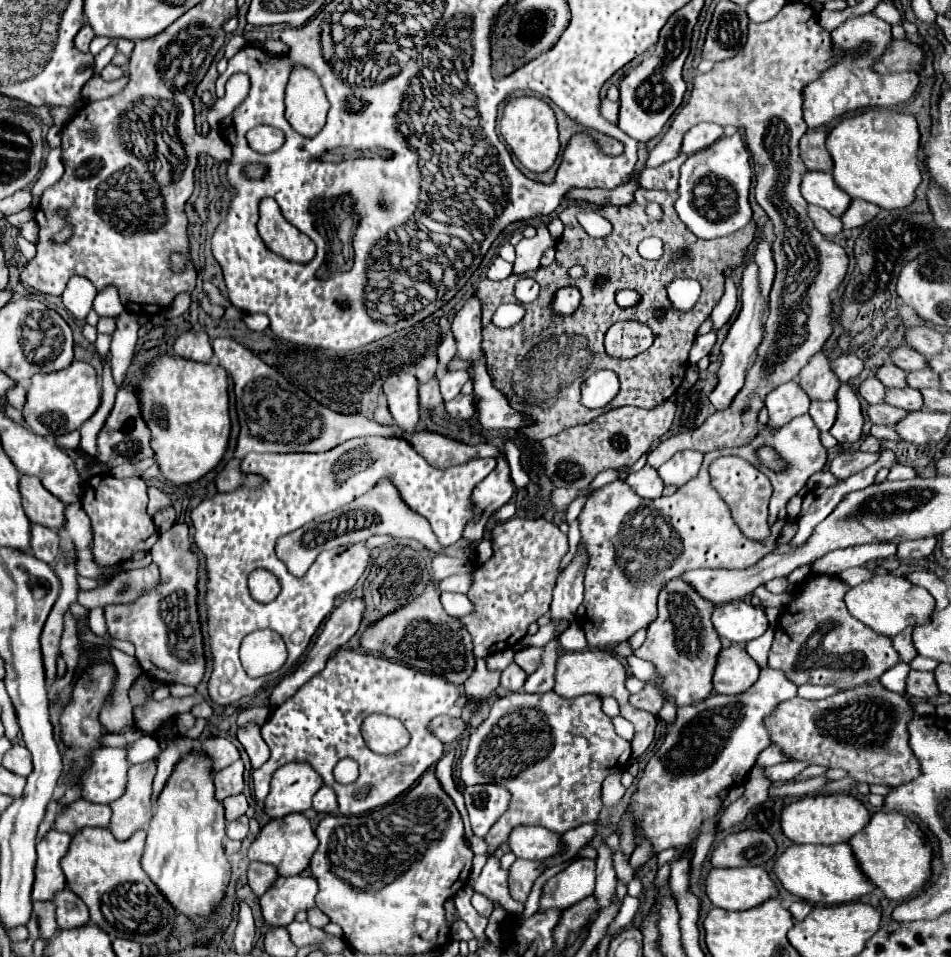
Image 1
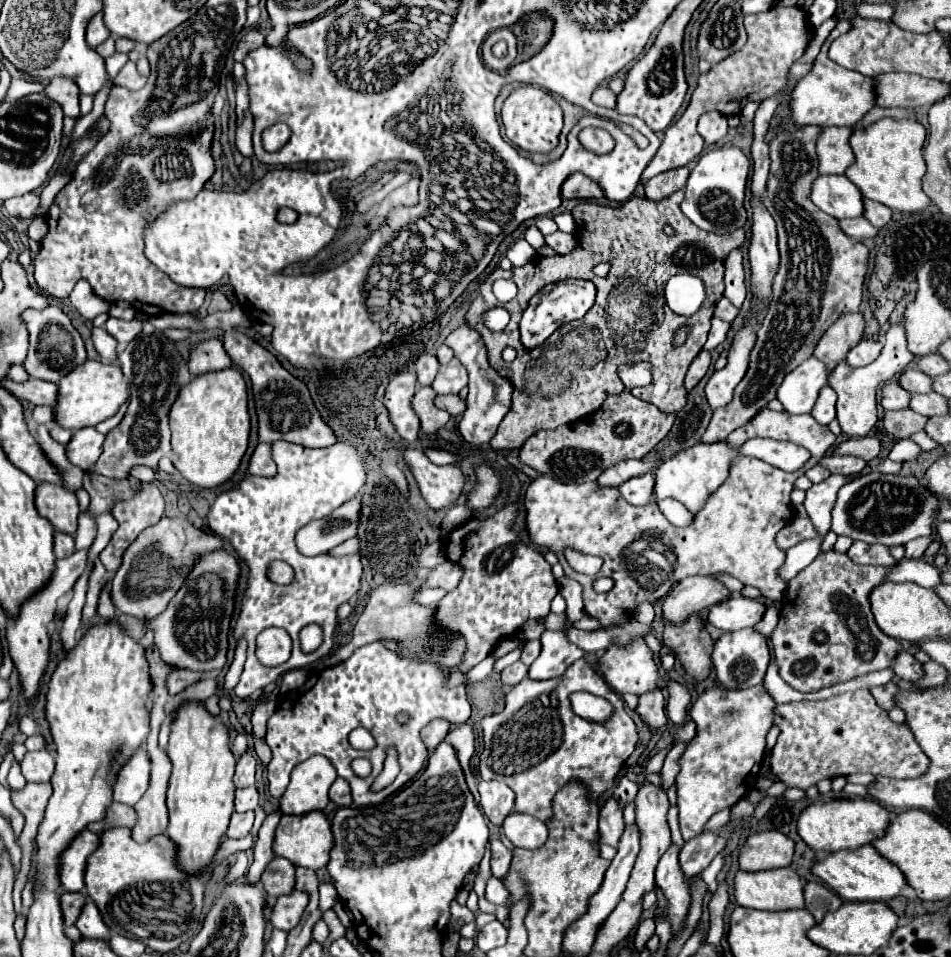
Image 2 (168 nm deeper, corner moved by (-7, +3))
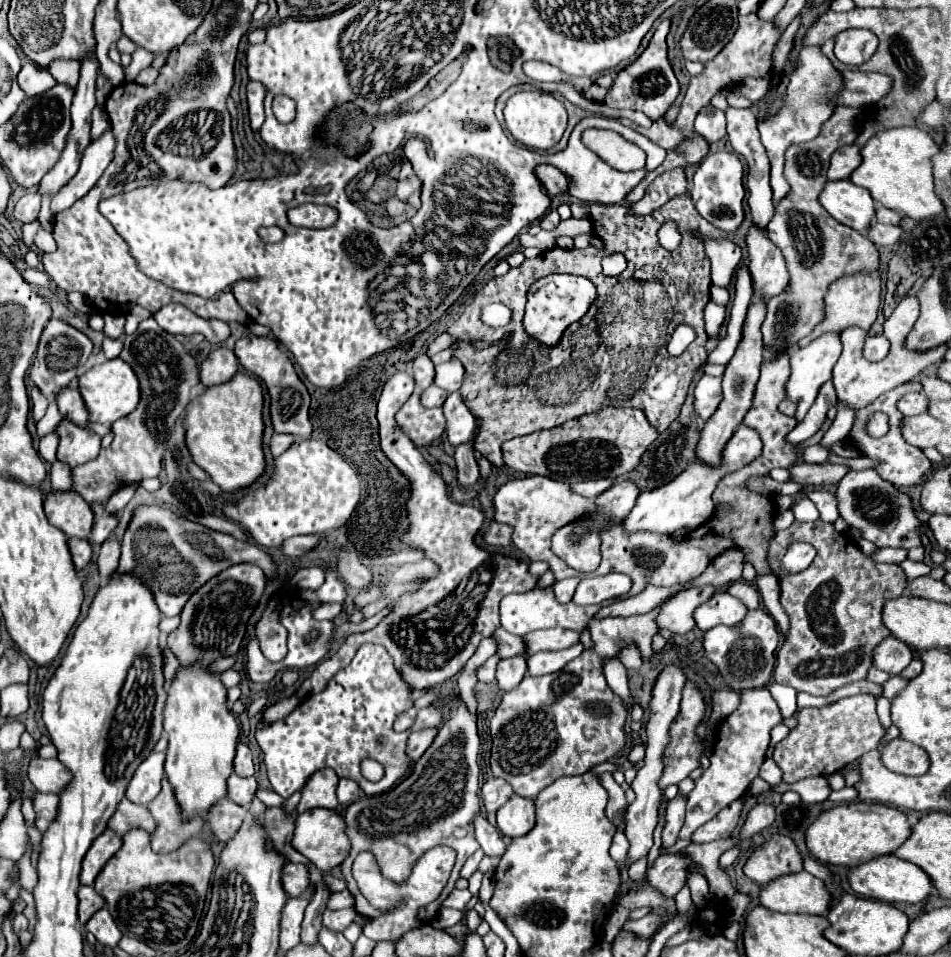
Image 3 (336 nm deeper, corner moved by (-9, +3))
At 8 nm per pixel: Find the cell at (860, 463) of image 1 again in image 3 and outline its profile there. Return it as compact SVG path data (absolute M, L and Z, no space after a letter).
M797 463L791 469L793 481L803 483L803 485L837 485L843 475L847 475L851 469L847 465L837 465L837 463Z

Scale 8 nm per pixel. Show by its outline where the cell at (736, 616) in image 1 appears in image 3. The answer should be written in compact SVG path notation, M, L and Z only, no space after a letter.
M727 591L715 593L707 603L697 607L695 623L701 631L709 631L717 625L735 625L747 615L747 607L741 599L729 595Z

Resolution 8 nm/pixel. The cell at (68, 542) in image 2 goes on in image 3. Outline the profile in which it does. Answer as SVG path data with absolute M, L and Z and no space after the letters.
M67 539L69 543L69 553L71 553L71 557L73 557L73 565L75 565L75 569L79 571L79 569L83 569L87 563L89 563L89 559L91 559L91 545L87 545L87 541L85 539Z

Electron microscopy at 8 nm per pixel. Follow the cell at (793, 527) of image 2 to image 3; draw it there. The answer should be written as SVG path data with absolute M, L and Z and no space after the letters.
M821 519L813 523L793 521L789 529L777 531L769 545L769 563L773 574L778 573L780 560L793 541L811 543L817 549L817 557L803 573L779 579L779 601L789 617L789 631L781 649L777 651L773 679L777 683L791 685L797 691L811 695L829 695L837 687L867 677L867 671L873 667L871 651L875 649L875 643L881 643L883 639L887 639L887 635L891 635L881 621L883 603L891 597L903 595L903 591L907 589L907 577L895 563L877 563L873 559L867 559L849 535L837 533L831 523L823 523Z

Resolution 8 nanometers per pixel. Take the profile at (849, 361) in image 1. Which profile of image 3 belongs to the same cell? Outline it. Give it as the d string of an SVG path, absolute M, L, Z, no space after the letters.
M875 335L875 337L867 337L865 345L863 345L863 357L867 361L881 361L889 351L889 341L883 335Z

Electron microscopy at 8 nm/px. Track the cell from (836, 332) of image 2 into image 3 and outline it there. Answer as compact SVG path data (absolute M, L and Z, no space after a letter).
M879 271L871 273L871 275L855 275L855 277L843 277L839 281L835 281L827 295L825 295L825 319L823 323L819 323L811 335L807 335L805 339L799 341L799 347L805 347L807 343L815 341L819 335L831 333L835 331L837 335L841 335L847 327L863 327L865 331L869 331L869 327L873 325L875 317L877 317L877 309L879 309L879 301L881 301L881 279L879 279Z

